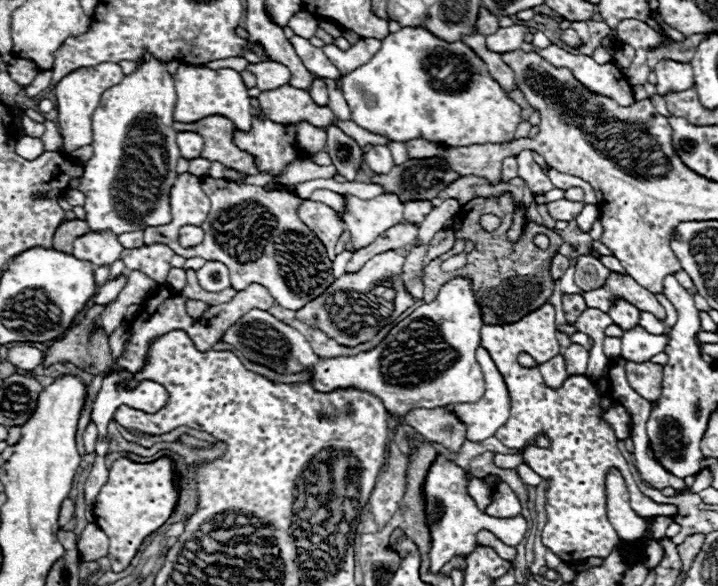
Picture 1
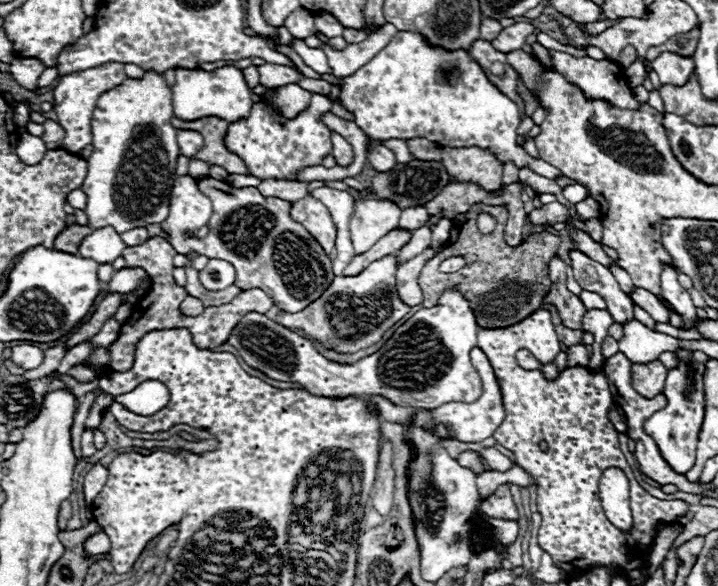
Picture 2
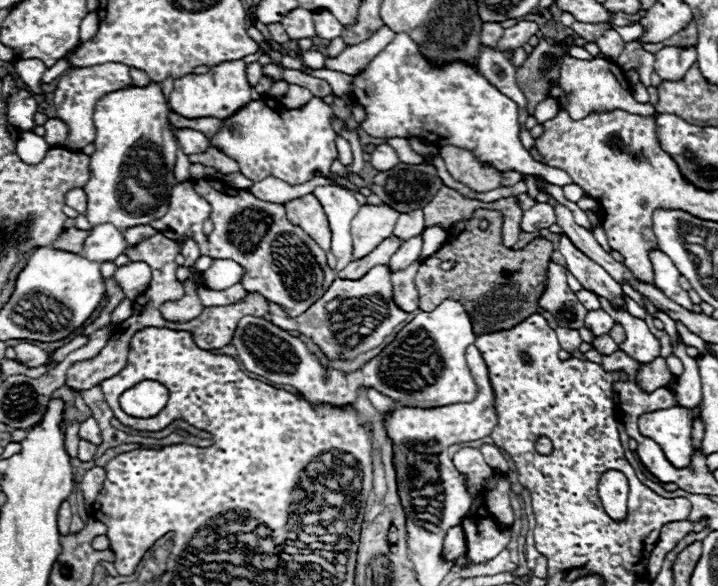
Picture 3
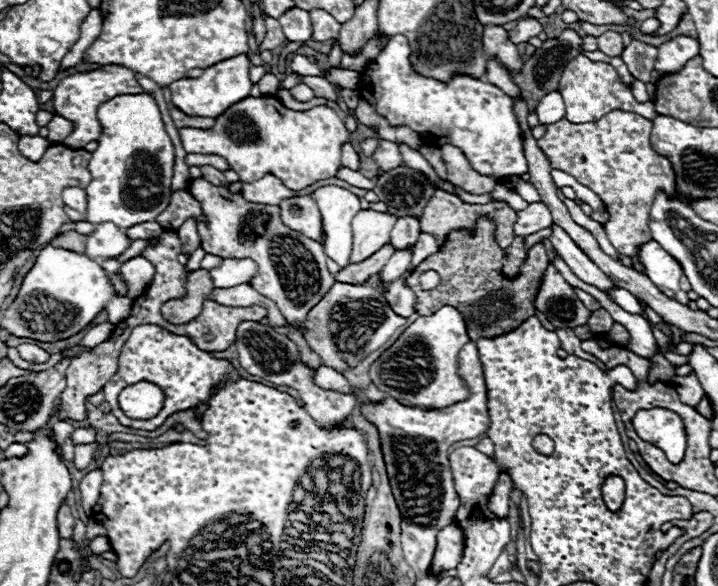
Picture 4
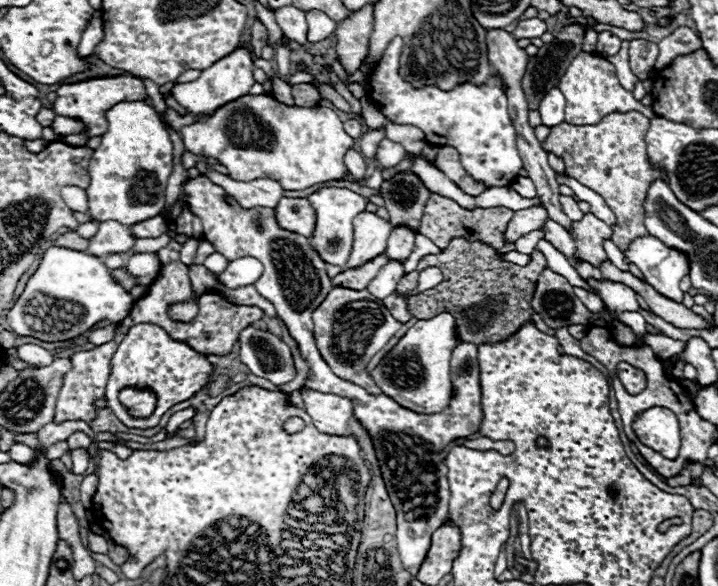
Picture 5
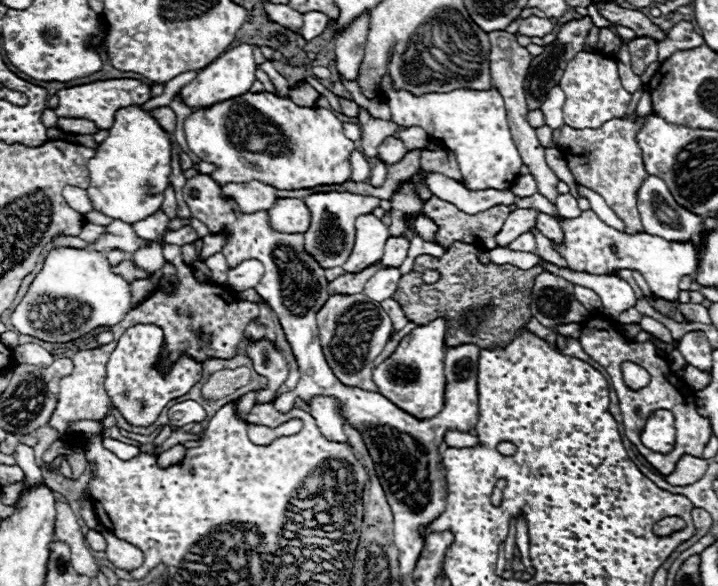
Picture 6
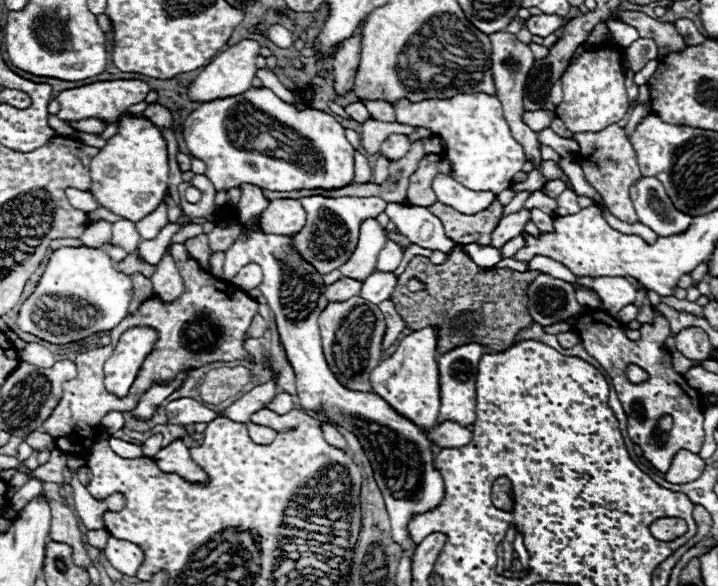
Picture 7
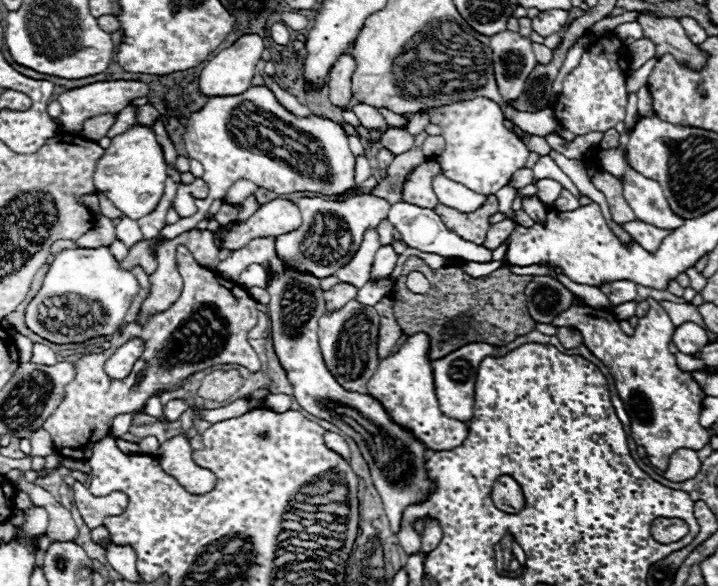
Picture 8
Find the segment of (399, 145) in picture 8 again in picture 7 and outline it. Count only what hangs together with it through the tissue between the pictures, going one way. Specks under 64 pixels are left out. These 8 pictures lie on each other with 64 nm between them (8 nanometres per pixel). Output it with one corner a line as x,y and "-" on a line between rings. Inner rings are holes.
392,134
388,136
382,146
380,146
380,154
382,156
388,156
388,160
400,160
406,152
410,150
410,142
404,134

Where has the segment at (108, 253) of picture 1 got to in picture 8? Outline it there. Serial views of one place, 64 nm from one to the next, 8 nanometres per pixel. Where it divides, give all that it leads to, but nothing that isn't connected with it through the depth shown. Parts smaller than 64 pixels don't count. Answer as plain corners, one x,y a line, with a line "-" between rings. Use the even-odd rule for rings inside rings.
124,216
124,218
116,224
116,240
124,242
128,248
132,248
136,242
140,242
140,240
142,240
142,232
140,232
136,220

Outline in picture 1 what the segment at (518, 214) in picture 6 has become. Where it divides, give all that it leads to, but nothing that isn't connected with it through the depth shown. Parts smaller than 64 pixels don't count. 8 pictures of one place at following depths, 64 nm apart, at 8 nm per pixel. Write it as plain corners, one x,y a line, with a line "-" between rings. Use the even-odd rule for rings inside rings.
556,200
556,202
550,202
548,204
548,214
554,218
554,220
574,220
584,208
584,202
572,202
572,200

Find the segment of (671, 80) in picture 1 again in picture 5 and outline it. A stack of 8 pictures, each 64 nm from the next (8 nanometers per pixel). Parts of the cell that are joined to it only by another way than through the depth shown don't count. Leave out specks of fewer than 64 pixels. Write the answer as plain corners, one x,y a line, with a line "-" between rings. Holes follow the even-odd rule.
682,26
682,28
674,30
668,38
658,42
658,48
660,48
660,56
658,56
656,64
654,64
656,70
668,68
668,64
672,64
672,60
676,56
686,56
686,54
692,54
692,52
700,50
702,42
700,42
696,32

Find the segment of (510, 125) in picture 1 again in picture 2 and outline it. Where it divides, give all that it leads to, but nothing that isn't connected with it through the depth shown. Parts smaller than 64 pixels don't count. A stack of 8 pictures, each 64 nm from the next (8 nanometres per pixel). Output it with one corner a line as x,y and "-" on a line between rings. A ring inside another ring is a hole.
398,32
368,64
344,80
344,106
354,114
354,122
376,140
424,136
441,147
480,146
496,152
502,164
512,160
518,168
530,166
550,180
560,174
558,168
530,158
516,144
518,104
488,80
470,52
436,48
414,32
-
294,38
292,48
304,60
304,64
310,66
314,72
318,72
318,74
332,74
332,68
328,66
328,60
326,60
326,54
320,48
310,48
300,38

